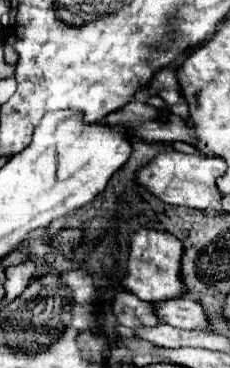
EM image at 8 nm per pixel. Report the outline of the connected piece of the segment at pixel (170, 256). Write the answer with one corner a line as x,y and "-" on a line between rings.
138,229
130,235
130,257
126,263
126,277
120,283
138,299
150,303
184,295
184,285
180,279
180,259
182,243
174,235
156,229

